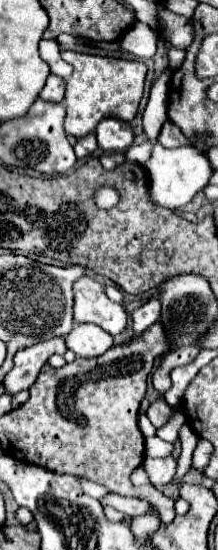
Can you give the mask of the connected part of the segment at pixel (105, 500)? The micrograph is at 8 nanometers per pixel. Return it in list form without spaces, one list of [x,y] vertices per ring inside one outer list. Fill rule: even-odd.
[[[109,492],[101,498],[101,504],[103,506],[111,506],[123,514],[129,514],[129,516],[141,516],[149,510],[149,502],[147,500],[141,500],[141,498],[133,498],[133,496],[123,496],[123,494],[117,494],[117,492]]]

